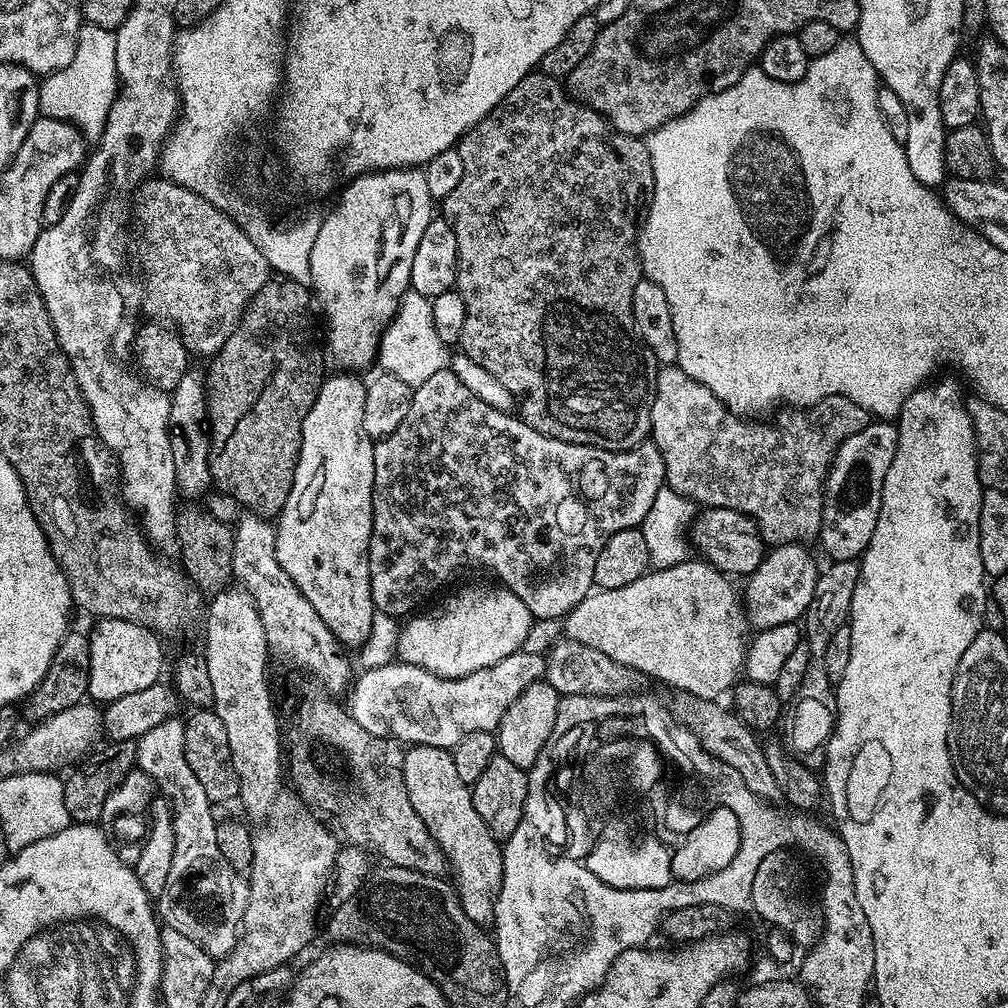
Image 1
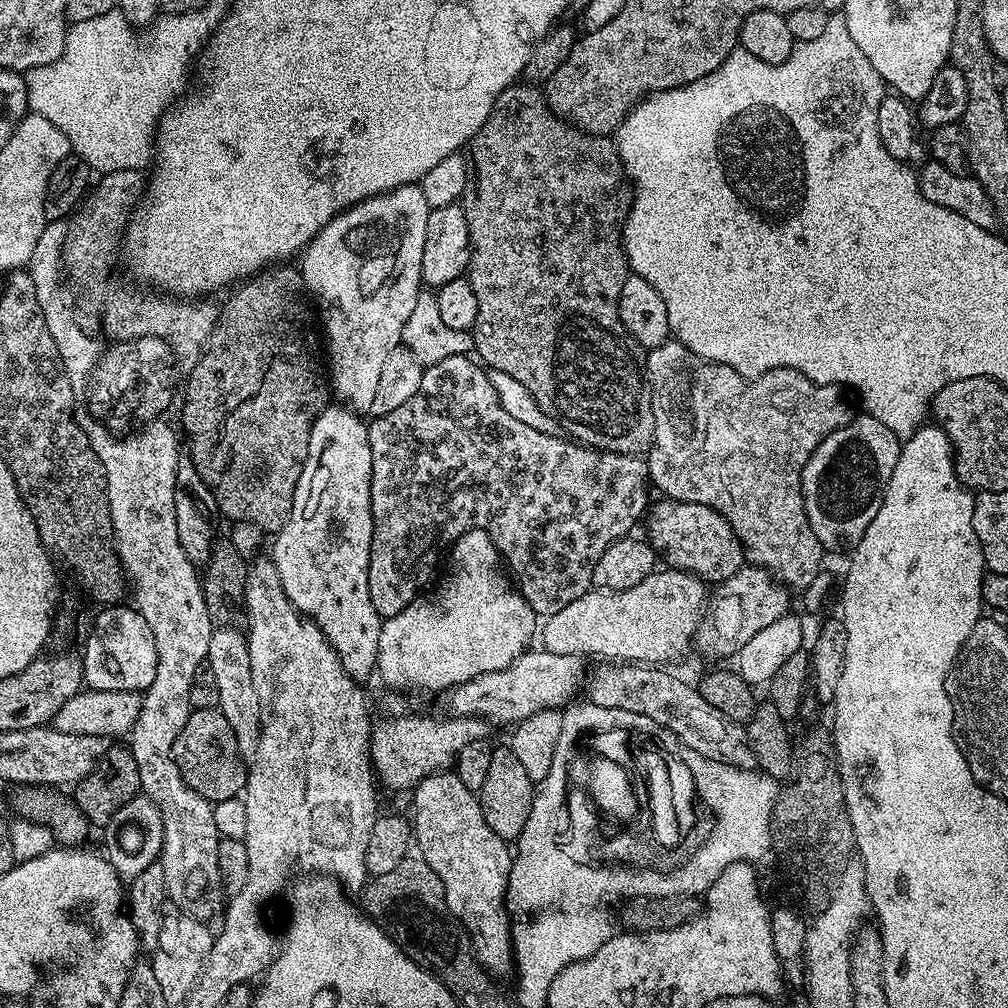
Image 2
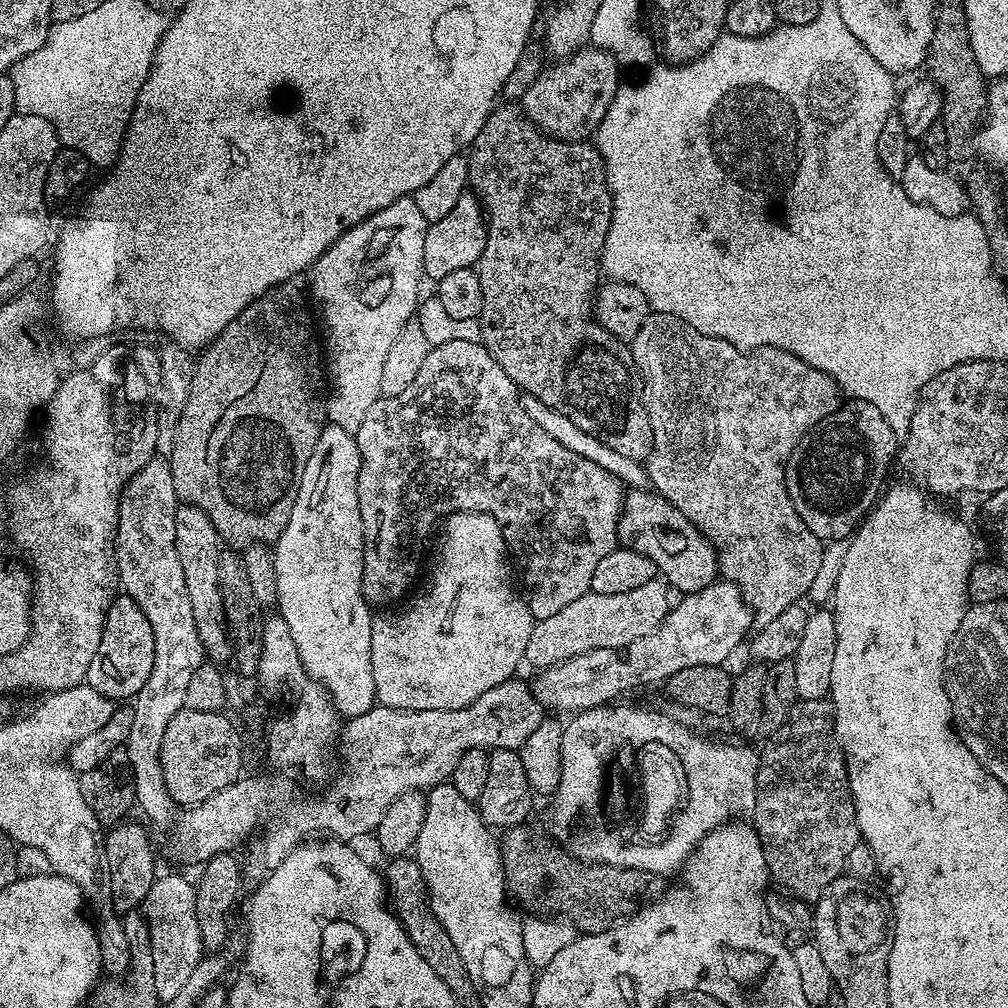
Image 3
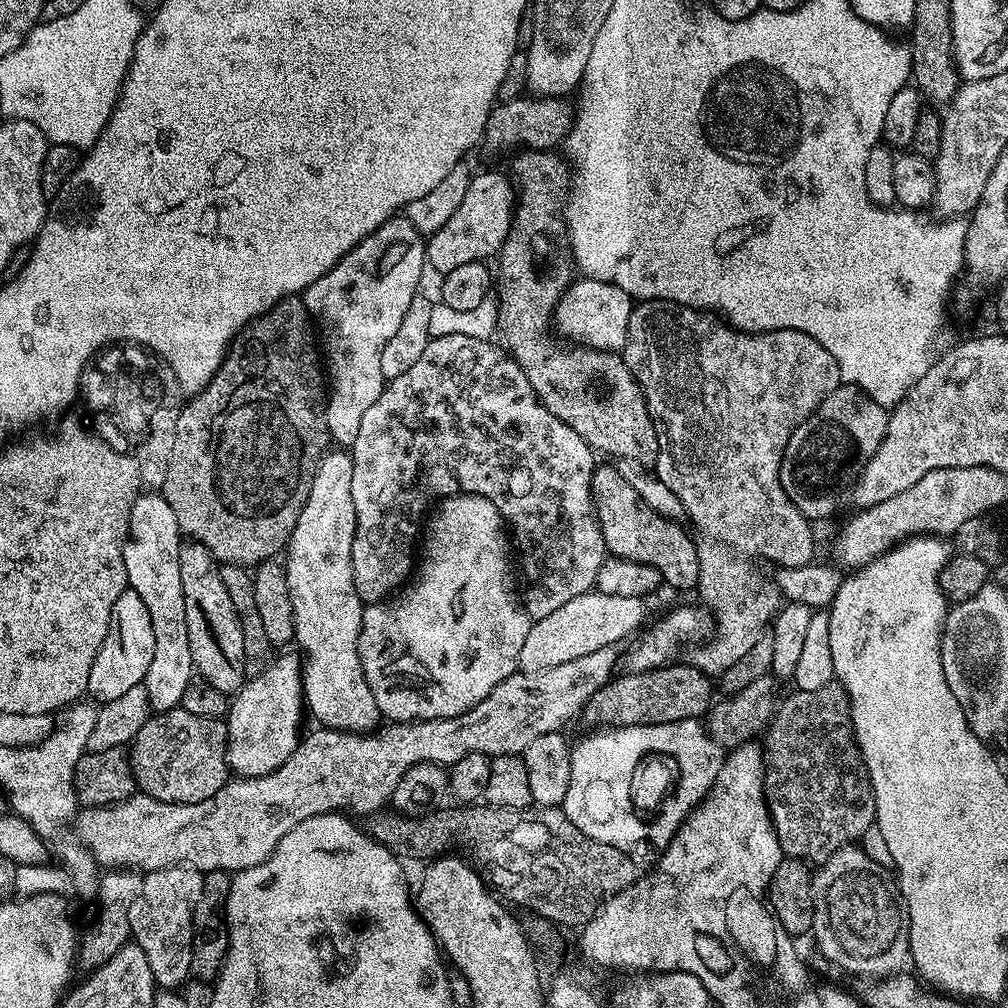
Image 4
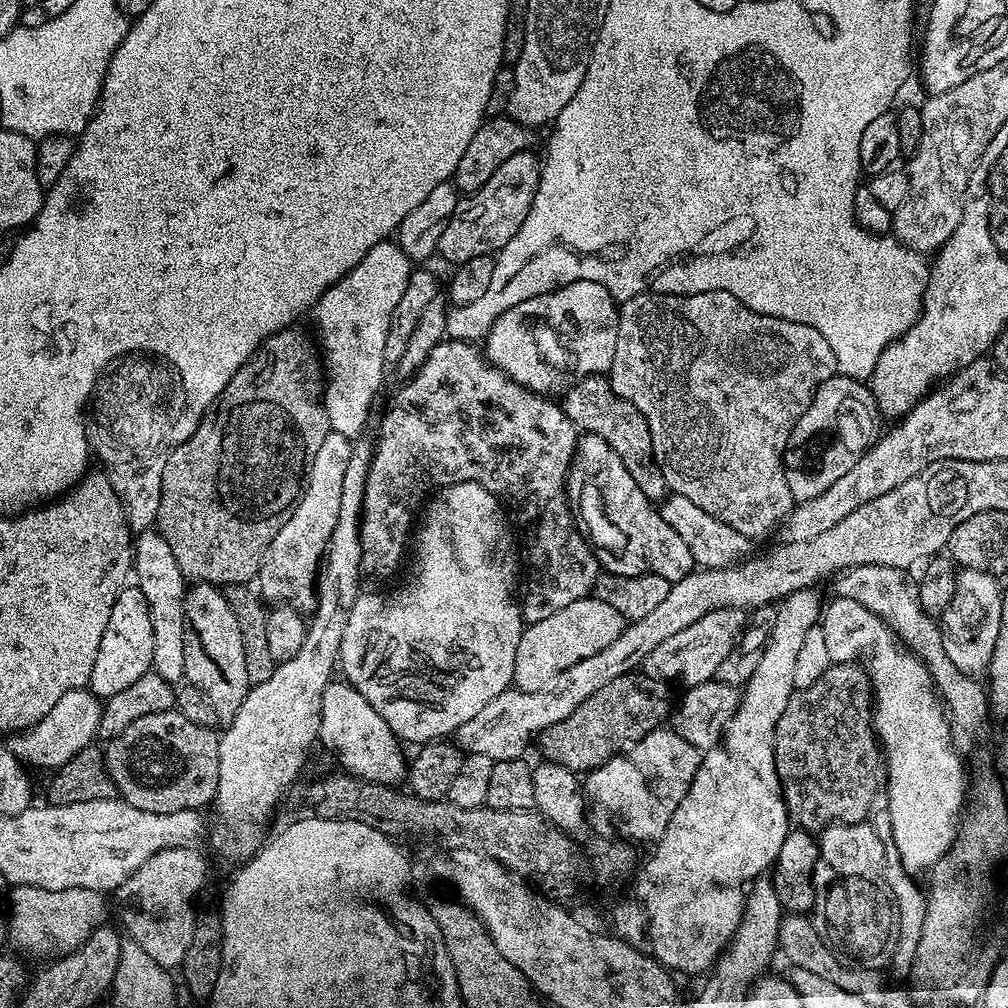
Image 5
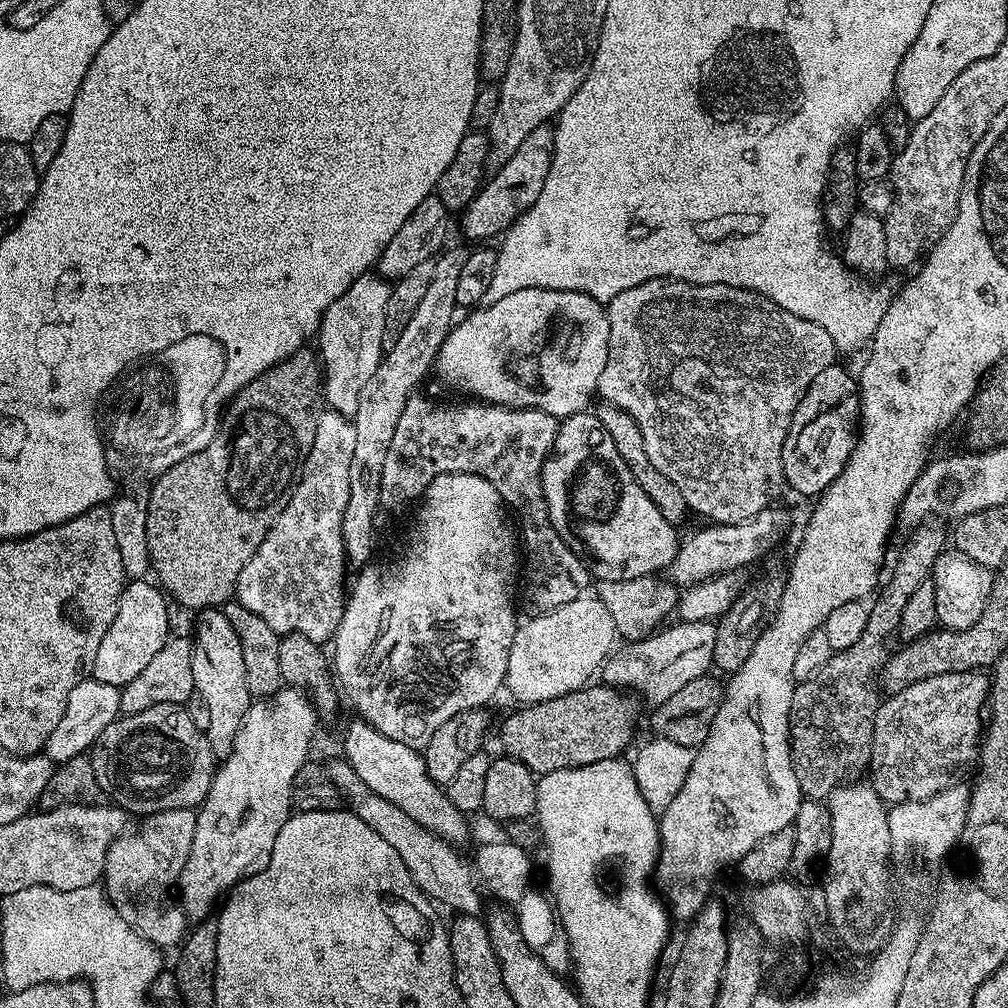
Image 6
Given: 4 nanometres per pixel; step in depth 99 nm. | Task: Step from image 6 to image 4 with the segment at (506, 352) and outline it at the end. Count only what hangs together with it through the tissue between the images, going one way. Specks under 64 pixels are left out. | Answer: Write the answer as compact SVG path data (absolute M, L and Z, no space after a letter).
M580 278L560 295L554 313L554 328L565 336L565 341L573 345L619 353L626 346L633 307L632 296L618 285Z

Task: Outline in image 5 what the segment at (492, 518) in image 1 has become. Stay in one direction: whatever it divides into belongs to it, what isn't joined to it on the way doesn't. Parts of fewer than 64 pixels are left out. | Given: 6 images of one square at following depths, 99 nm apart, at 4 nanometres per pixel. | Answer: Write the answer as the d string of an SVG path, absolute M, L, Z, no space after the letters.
M445 338L430 350L430 356L419 370L403 383L396 392L392 409L380 420L380 437L374 440L366 478L364 509L360 515L363 575L388 576L399 566L400 555L404 552L404 535L408 532L408 512L421 507L431 484L433 489L439 490L462 480L472 480L496 495L510 512L512 507L520 523L520 532L524 535L522 552L528 555L528 589L524 596L522 592L520 604L525 625L542 622L542 618L558 614L558 610L570 606L570 602L585 599L595 589L596 578L602 569L596 561L593 545L578 527L568 506L566 481L572 455L576 453L578 429L563 407L555 399L539 396L508 379L488 363L475 343L466 340Z

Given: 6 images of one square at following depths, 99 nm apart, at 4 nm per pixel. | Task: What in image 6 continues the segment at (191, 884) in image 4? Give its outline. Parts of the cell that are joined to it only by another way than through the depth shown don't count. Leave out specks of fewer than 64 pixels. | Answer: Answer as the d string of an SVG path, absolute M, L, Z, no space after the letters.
M167 808L161 812L153 812L152 815L143 817L139 821L141 824L137 832L129 831L118 837L106 854L102 887L104 893L108 895L109 902L114 906L114 910L118 910L118 914L122 914L126 926L138 930L142 938L146 938L161 950L169 950L168 948L172 947L175 949L185 939L190 928L190 921L184 914L184 905L180 903L173 885L179 881L182 870L186 866L186 858L190 858L196 814L196 808Z

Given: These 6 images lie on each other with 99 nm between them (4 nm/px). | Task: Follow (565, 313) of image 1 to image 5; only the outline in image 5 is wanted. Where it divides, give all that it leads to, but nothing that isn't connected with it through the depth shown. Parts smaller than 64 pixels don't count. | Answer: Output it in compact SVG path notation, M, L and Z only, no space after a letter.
M607 375L588 376L572 385L563 393L562 407L581 433L601 436L610 450L622 458L622 466L630 470L630 478L638 482L638 490L642 490L648 500L660 502L669 495L666 478L652 454L652 435L646 418L642 418L640 411L626 402L626 398L618 398L618 394L612 392L612 381Z

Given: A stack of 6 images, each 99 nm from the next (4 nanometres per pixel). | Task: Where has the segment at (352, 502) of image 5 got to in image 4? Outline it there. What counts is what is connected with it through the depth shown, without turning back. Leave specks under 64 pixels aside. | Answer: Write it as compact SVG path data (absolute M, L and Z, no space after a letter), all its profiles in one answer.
M277 655L262 674L245 679L239 692L231 697L228 725L228 767L237 777L265 776L299 746L302 739L300 719L306 716L304 678L299 655Z

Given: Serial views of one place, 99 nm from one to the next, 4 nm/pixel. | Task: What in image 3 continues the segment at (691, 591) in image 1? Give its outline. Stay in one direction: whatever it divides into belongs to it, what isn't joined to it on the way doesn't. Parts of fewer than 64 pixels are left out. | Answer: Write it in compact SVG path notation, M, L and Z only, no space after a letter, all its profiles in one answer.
M657 578L646 582L646 586L638 586L638 590L626 590L626 594L598 594L587 592L578 602L570 602L558 614L550 614L550 618L542 618L533 623L530 630L530 642L526 642L525 661L533 664L536 670L543 670L552 667L553 664L560 664L563 660L574 658L578 654L586 654L590 650L599 648L621 648L636 638L642 638L650 634L657 626L664 621L670 607L668 600L670 588L663 579Z

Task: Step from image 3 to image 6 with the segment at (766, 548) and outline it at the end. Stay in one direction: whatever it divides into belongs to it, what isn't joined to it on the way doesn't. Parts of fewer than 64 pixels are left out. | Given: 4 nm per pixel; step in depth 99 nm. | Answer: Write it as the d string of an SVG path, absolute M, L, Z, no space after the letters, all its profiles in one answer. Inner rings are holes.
M647 280L638 286L630 286L630 290L622 290L614 299L607 301L606 311L610 322L610 346L606 366L602 370L602 378L598 389L601 401L616 404L634 422L638 422L638 430L642 430L642 438L646 442L646 455L650 462L682 490L689 509L700 516L705 516L713 524L736 524L739 520L753 520L763 508L769 507L772 495L779 484L785 483L782 466L782 446L786 442L786 434L790 430L790 422L794 418L794 410L798 402L806 394L810 382L826 370L826 366L837 363L838 349L834 338L822 330L822 326L814 326L814 322L806 322L806 318L798 318L798 314L790 314L782 310L770 298L760 292L752 292L748 288L739 288L729 284L688 284L684 280ZM702 620L675 623L661 627L644 640L621 643L604 662L603 683L627 690L639 697L645 705L655 706L682 690L686 682L694 682L694 678L709 675L713 667L716 624Z

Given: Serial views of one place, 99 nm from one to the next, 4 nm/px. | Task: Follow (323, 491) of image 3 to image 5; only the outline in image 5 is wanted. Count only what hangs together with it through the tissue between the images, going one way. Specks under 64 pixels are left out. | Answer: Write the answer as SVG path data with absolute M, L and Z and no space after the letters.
M330 682L322 694L319 743L324 743L325 750L333 752L344 763L341 765L348 775L358 780L368 780L371 784L399 785L406 776L406 756L404 760L404 752L400 749L401 741L394 734L394 730L386 726L386 718L382 718L382 714L378 714L378 710L374 710L374 706L370 706L370 702L362 698L362 694L358 694L358 690L354 690L347 682L336 683Z

